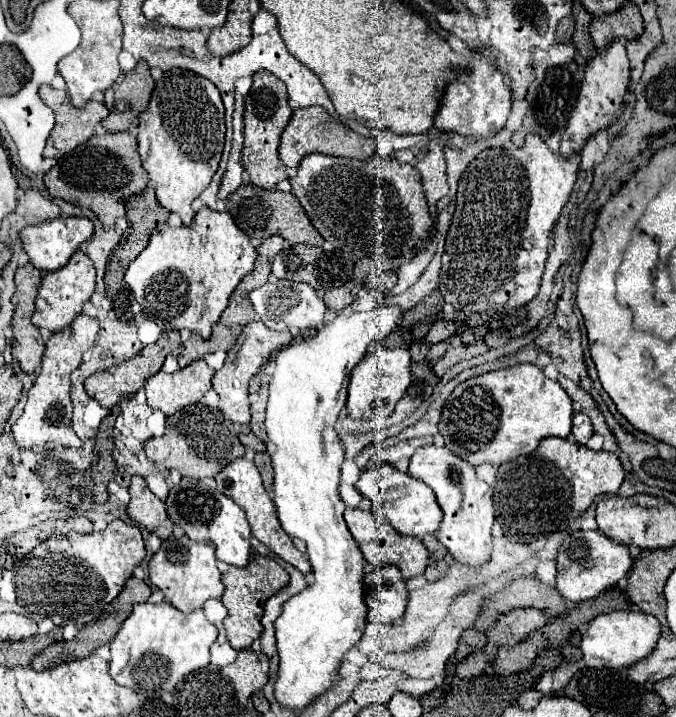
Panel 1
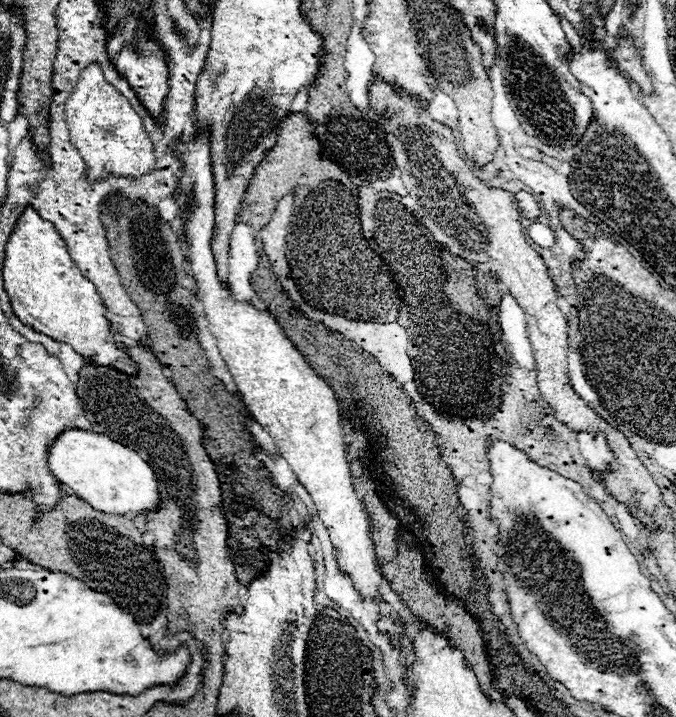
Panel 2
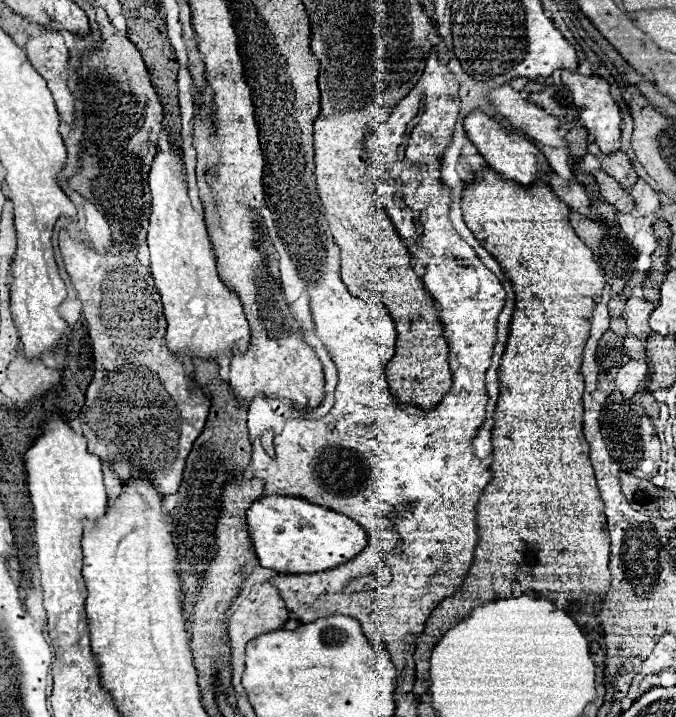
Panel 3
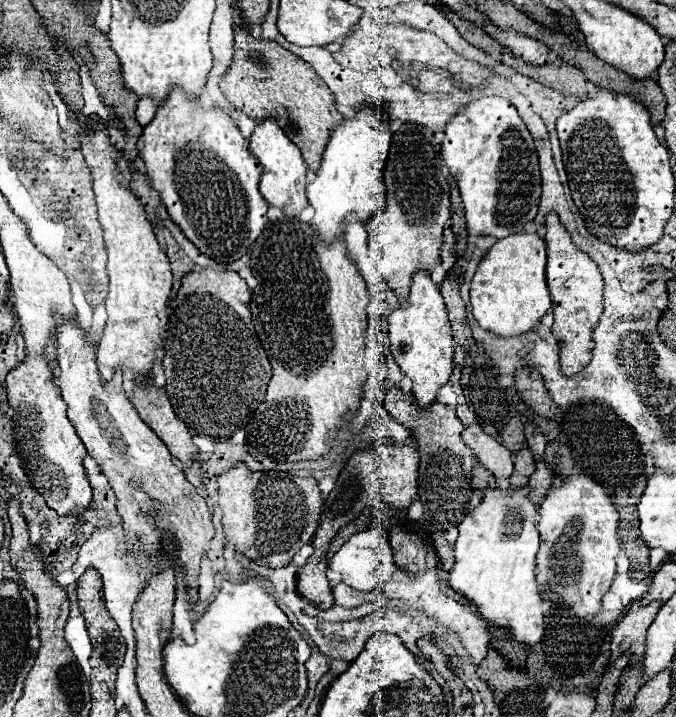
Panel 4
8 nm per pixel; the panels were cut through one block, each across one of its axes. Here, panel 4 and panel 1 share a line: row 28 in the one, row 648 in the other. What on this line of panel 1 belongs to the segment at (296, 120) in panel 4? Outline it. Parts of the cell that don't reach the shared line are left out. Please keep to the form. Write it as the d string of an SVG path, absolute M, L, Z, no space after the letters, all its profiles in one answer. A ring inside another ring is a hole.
M252 554L252 560L248 564L248 568L230 568L228 574L222 576L224 582L224 596L222 596L222 604L228 610L228 616L224 618L224 626L226 626L226 634L228 634L228 642L232 644L234 650L244 650L250 648L254 640L258 640L262 636L262 614L264 614L264 602L276 594L276 590L282 590L288 584L290 576L288 572L276 564L272 558L264 558L258 554Z

